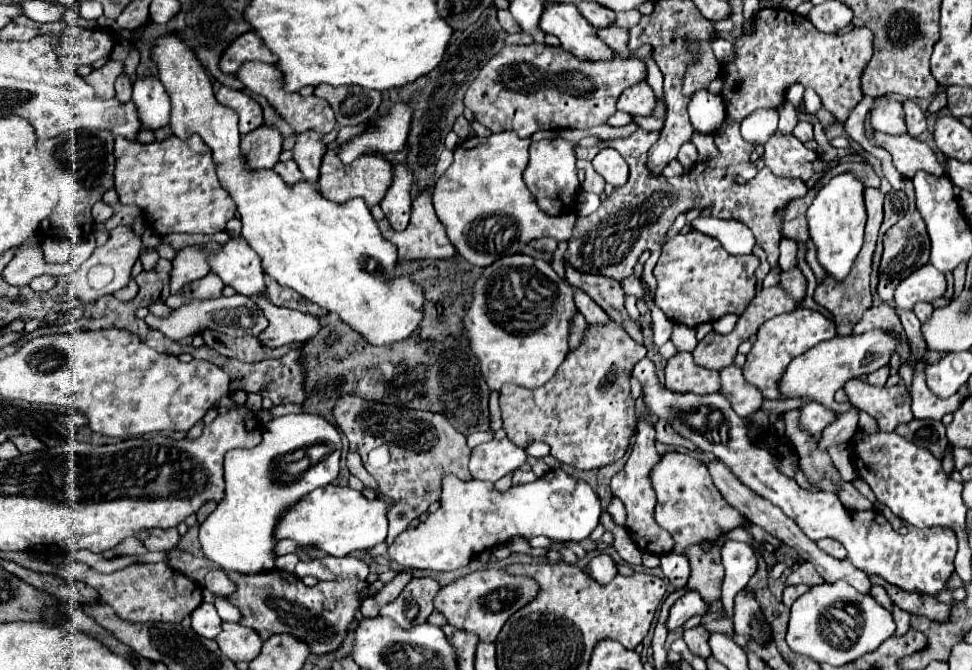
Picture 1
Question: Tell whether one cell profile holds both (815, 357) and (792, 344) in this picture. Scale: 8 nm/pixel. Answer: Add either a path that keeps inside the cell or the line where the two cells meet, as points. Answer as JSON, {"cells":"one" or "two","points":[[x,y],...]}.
{"cells":"two","points":[[780,383],[782,376],[786,373],[790,362],[794,361],[794,358],[801,356],[810,348],[816,346],[816,344],[831,340],[837,335]]}

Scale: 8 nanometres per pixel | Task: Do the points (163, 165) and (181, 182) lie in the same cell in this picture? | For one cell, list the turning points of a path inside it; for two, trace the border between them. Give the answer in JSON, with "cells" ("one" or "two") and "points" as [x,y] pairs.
{"cells":"one","points":[[182,181]]}

